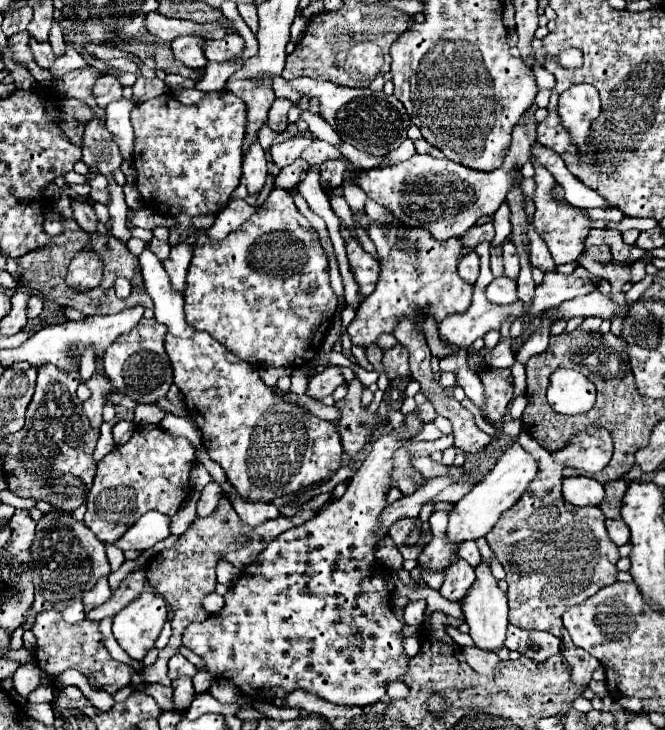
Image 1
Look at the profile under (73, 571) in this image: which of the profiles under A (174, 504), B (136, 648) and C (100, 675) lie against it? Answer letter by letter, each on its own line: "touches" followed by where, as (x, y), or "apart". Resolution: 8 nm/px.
A: touches (93, 532)
B: apart
C: touches (43, 611)

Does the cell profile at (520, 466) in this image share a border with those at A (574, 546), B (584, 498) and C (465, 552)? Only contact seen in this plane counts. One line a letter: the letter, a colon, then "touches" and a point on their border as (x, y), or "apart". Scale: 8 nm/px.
A: touches (524, 490)
B: apart
C: touches (467, 541)

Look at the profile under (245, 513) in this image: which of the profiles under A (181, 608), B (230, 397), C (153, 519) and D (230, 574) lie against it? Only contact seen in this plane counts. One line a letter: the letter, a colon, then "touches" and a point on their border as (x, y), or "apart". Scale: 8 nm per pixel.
A: touches (240, 518)
B: touches (249, 499)
C: apart
D: apart

